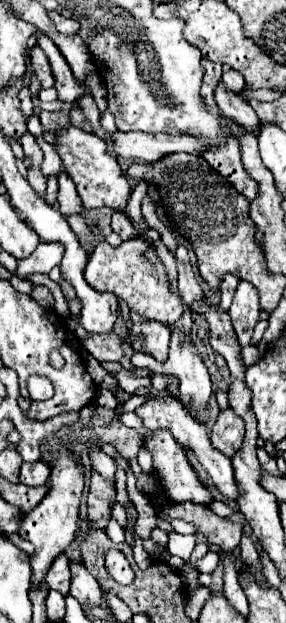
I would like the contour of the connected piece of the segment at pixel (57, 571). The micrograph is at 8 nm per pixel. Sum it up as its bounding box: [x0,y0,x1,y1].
[45,554,71,596]

